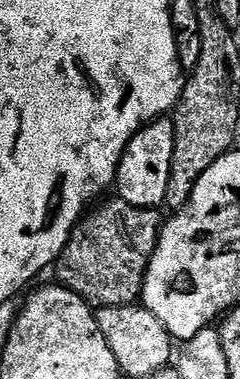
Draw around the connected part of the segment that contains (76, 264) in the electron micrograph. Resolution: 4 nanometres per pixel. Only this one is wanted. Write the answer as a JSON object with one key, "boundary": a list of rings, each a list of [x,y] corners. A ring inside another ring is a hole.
{"boundary":[[[118,199],[106,201],[96,204],[71,232],[69,243],[63,249],[63,270],[58,277],[96,310],[133,305],[142,298],[143,280],[161,228],[161,217],[159,221],[156,210],[133,207],[133,203]]]}

